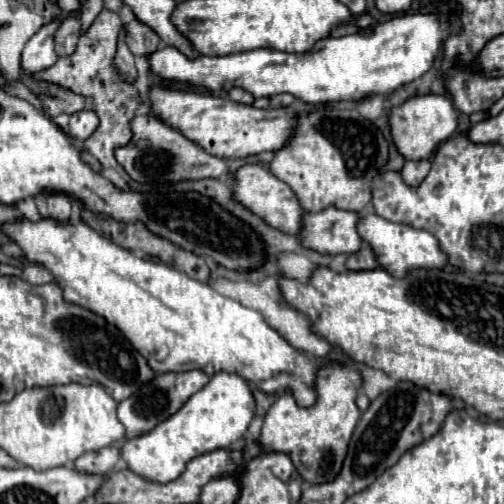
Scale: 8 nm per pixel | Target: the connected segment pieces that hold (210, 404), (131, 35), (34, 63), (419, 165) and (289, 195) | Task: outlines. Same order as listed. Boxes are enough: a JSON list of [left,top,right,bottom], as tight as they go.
[[120,371,254,483],[126,19,160,57],[22,21,60,75],[400,159,430,187],[232,165,302,235]]

